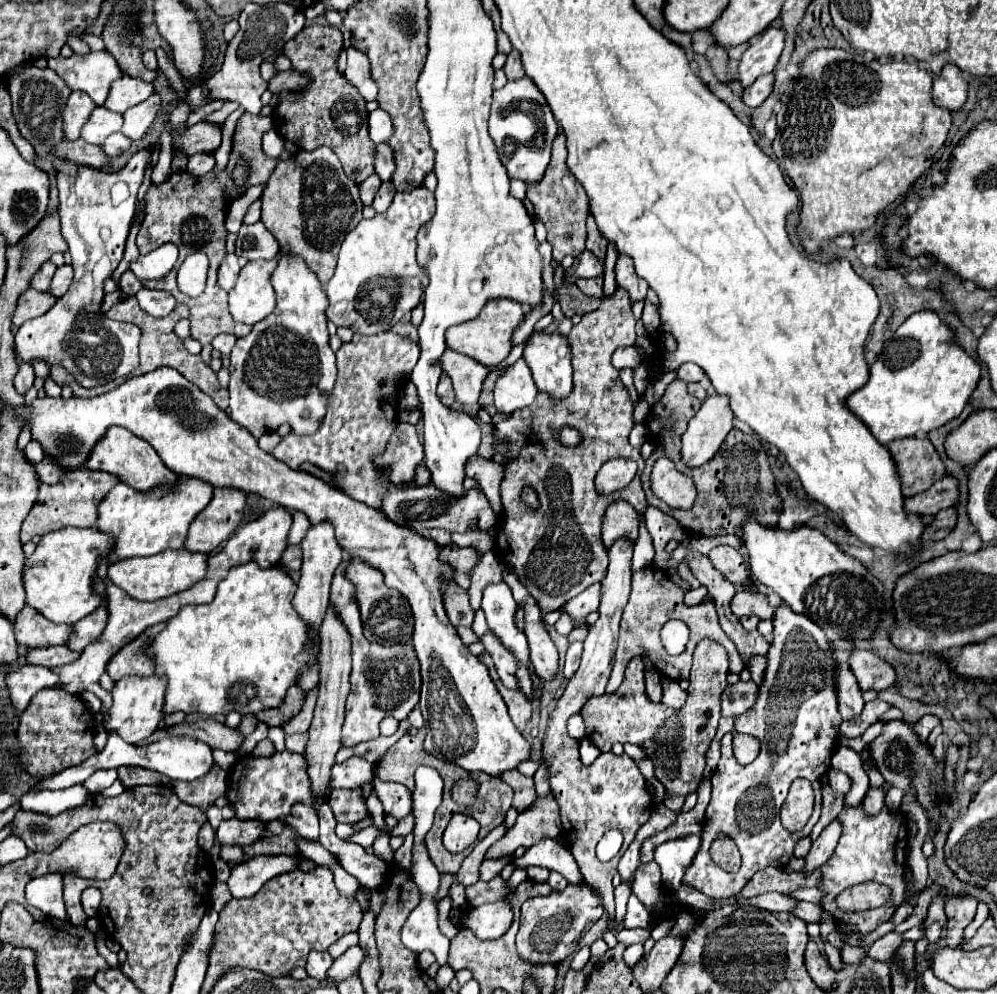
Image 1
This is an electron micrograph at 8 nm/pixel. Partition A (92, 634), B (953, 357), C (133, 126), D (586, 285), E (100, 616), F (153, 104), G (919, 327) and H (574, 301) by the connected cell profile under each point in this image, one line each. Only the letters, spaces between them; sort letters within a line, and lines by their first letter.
A E
B G
C F
D
H

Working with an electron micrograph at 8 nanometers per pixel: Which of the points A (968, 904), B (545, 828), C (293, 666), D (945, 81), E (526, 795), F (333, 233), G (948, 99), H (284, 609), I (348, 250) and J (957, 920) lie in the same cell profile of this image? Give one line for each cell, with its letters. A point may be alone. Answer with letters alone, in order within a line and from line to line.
A J
B
C H
D G
E
F
I

